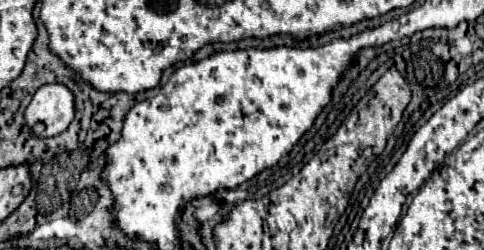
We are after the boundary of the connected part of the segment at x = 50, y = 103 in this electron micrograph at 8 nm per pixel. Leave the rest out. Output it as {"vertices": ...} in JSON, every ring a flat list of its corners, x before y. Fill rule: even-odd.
{"vertices":[[61,83,43,85,25,111,25,121,33,135,55,137,75,119,75,97]]}

